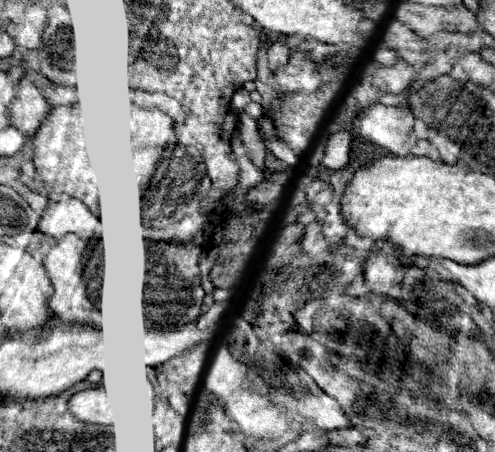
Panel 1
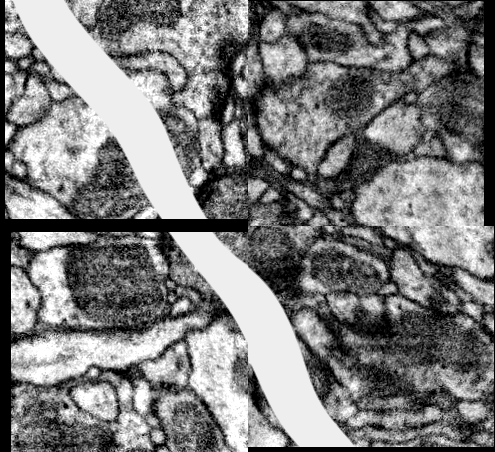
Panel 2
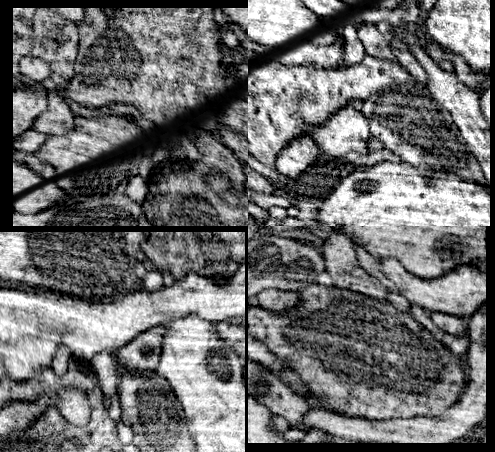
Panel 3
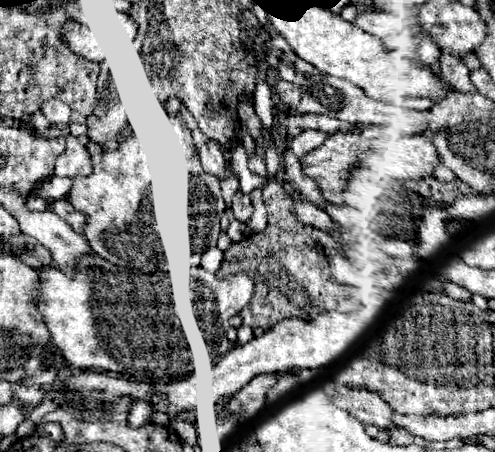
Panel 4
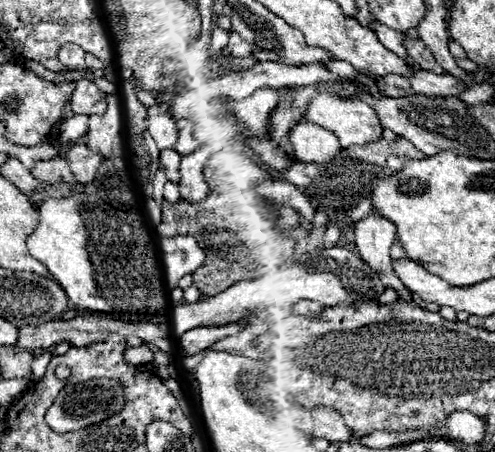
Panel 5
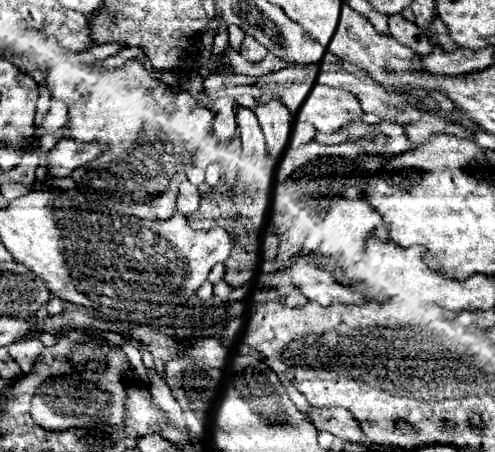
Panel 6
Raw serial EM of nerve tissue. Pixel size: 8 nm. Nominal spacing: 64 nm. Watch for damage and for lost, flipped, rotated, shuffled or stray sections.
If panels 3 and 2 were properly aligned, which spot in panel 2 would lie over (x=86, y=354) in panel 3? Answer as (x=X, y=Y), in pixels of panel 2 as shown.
(x=119, y=365)

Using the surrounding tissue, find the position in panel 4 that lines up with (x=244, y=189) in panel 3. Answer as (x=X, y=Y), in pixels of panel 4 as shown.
(x=308, y=237)

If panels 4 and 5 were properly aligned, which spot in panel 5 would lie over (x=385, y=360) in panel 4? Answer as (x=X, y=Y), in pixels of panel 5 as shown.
(x=346, y=373)

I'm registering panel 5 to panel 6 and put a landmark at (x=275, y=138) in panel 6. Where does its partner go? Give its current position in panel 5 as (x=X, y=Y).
(x=261, y=138)

